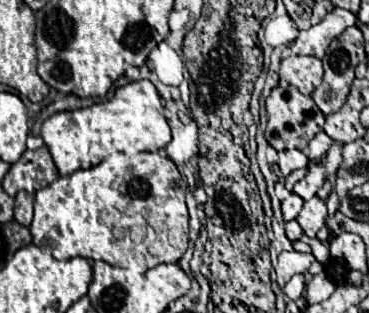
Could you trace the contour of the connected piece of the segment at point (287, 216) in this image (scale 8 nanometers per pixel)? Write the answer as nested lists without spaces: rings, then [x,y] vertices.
[[[290,194],[290,198],[286,198],[286,200],[282,202],[282,216],[284,216],[284,220],[286,220],[286,222],[296,220],[296,218],[298,218],[298,212],[302,210],[302,204],[304,204],[304,200],[302,200],[300,196]]]

